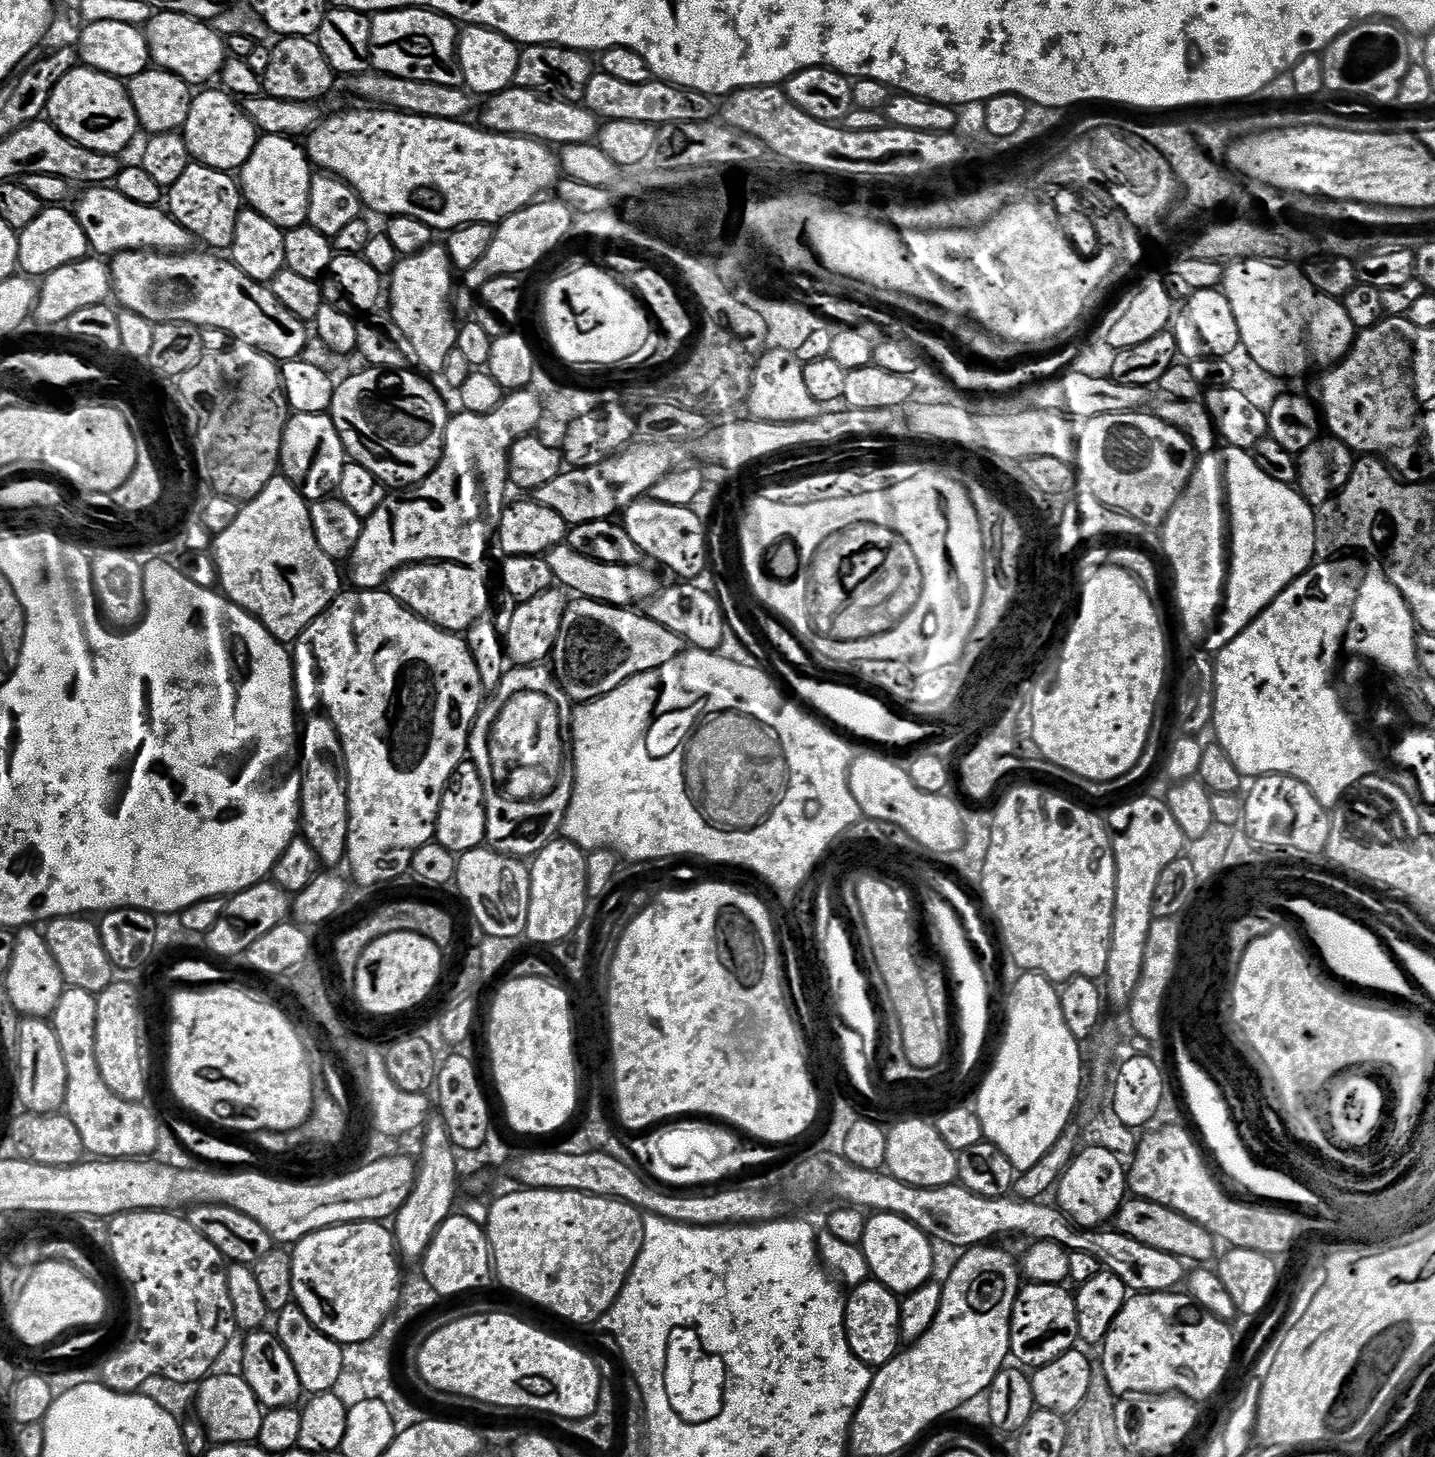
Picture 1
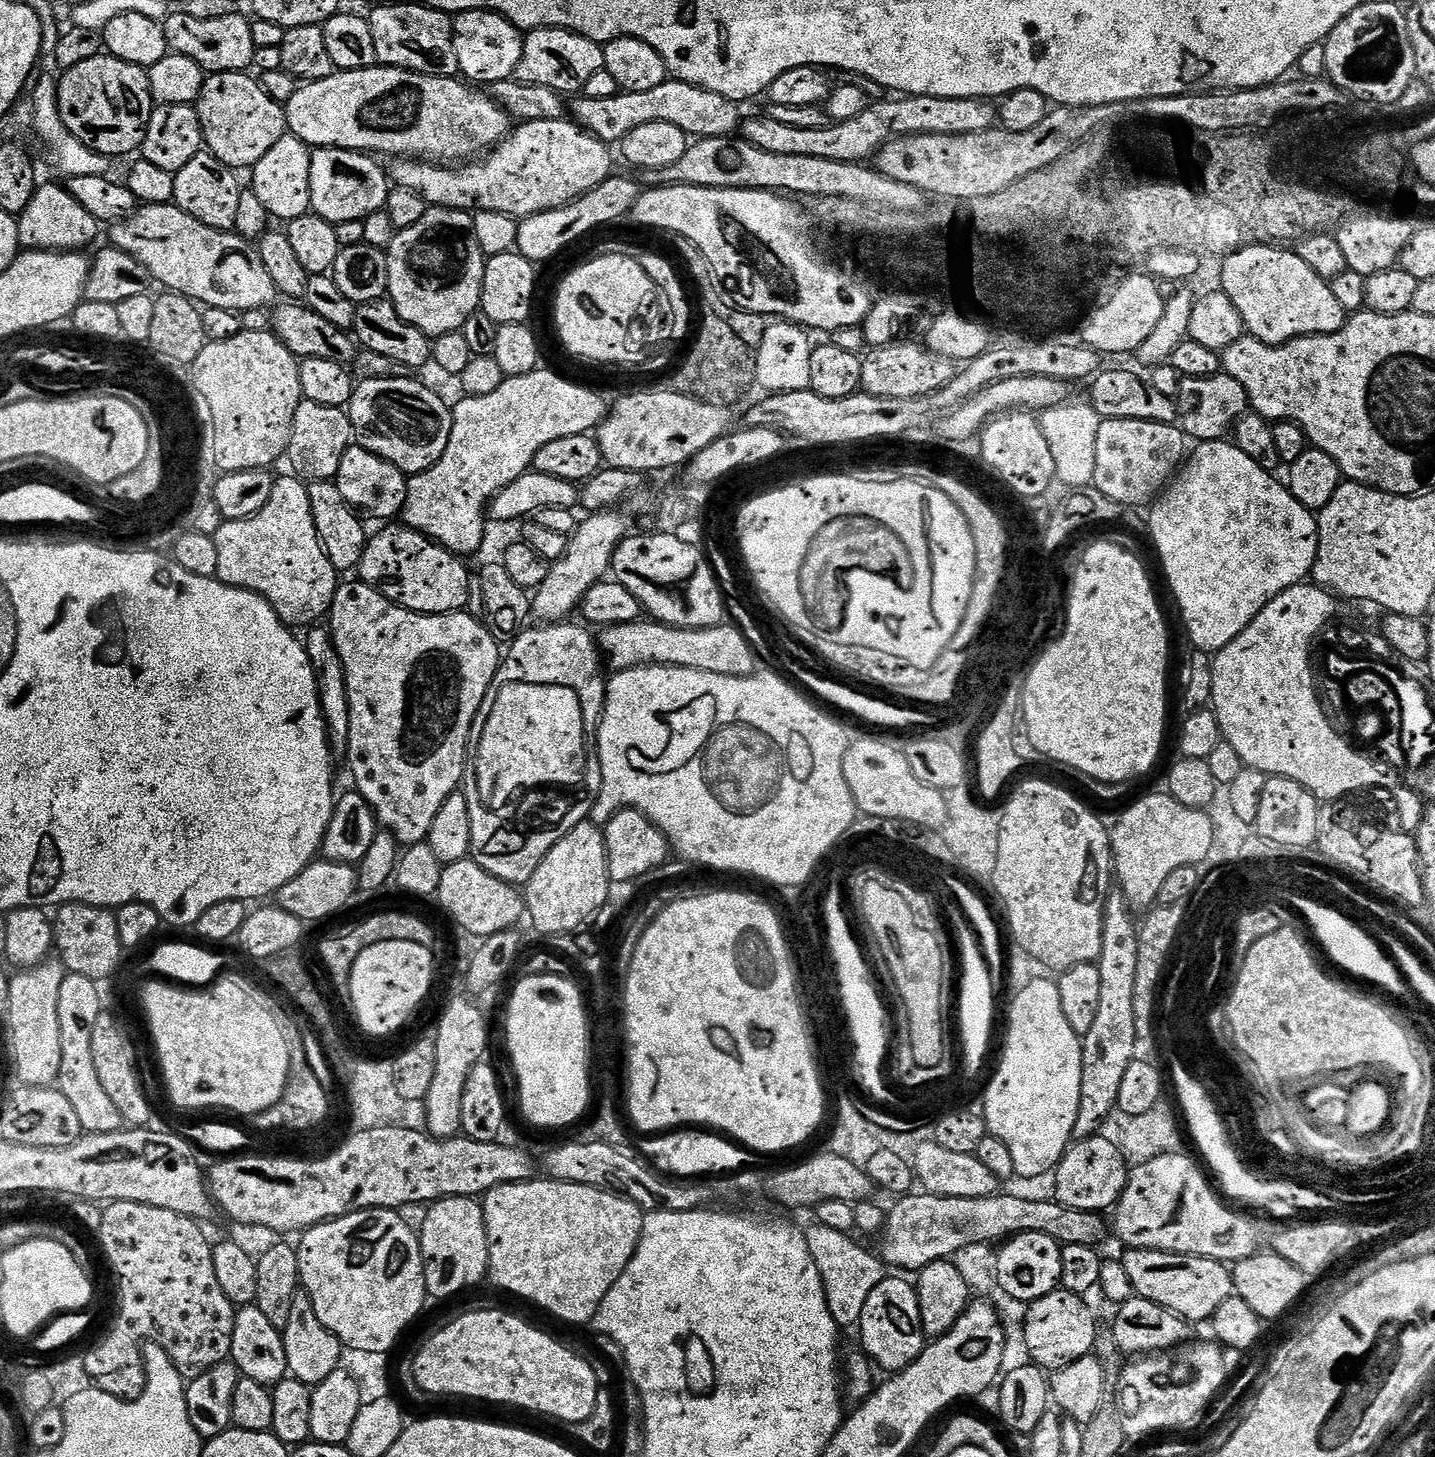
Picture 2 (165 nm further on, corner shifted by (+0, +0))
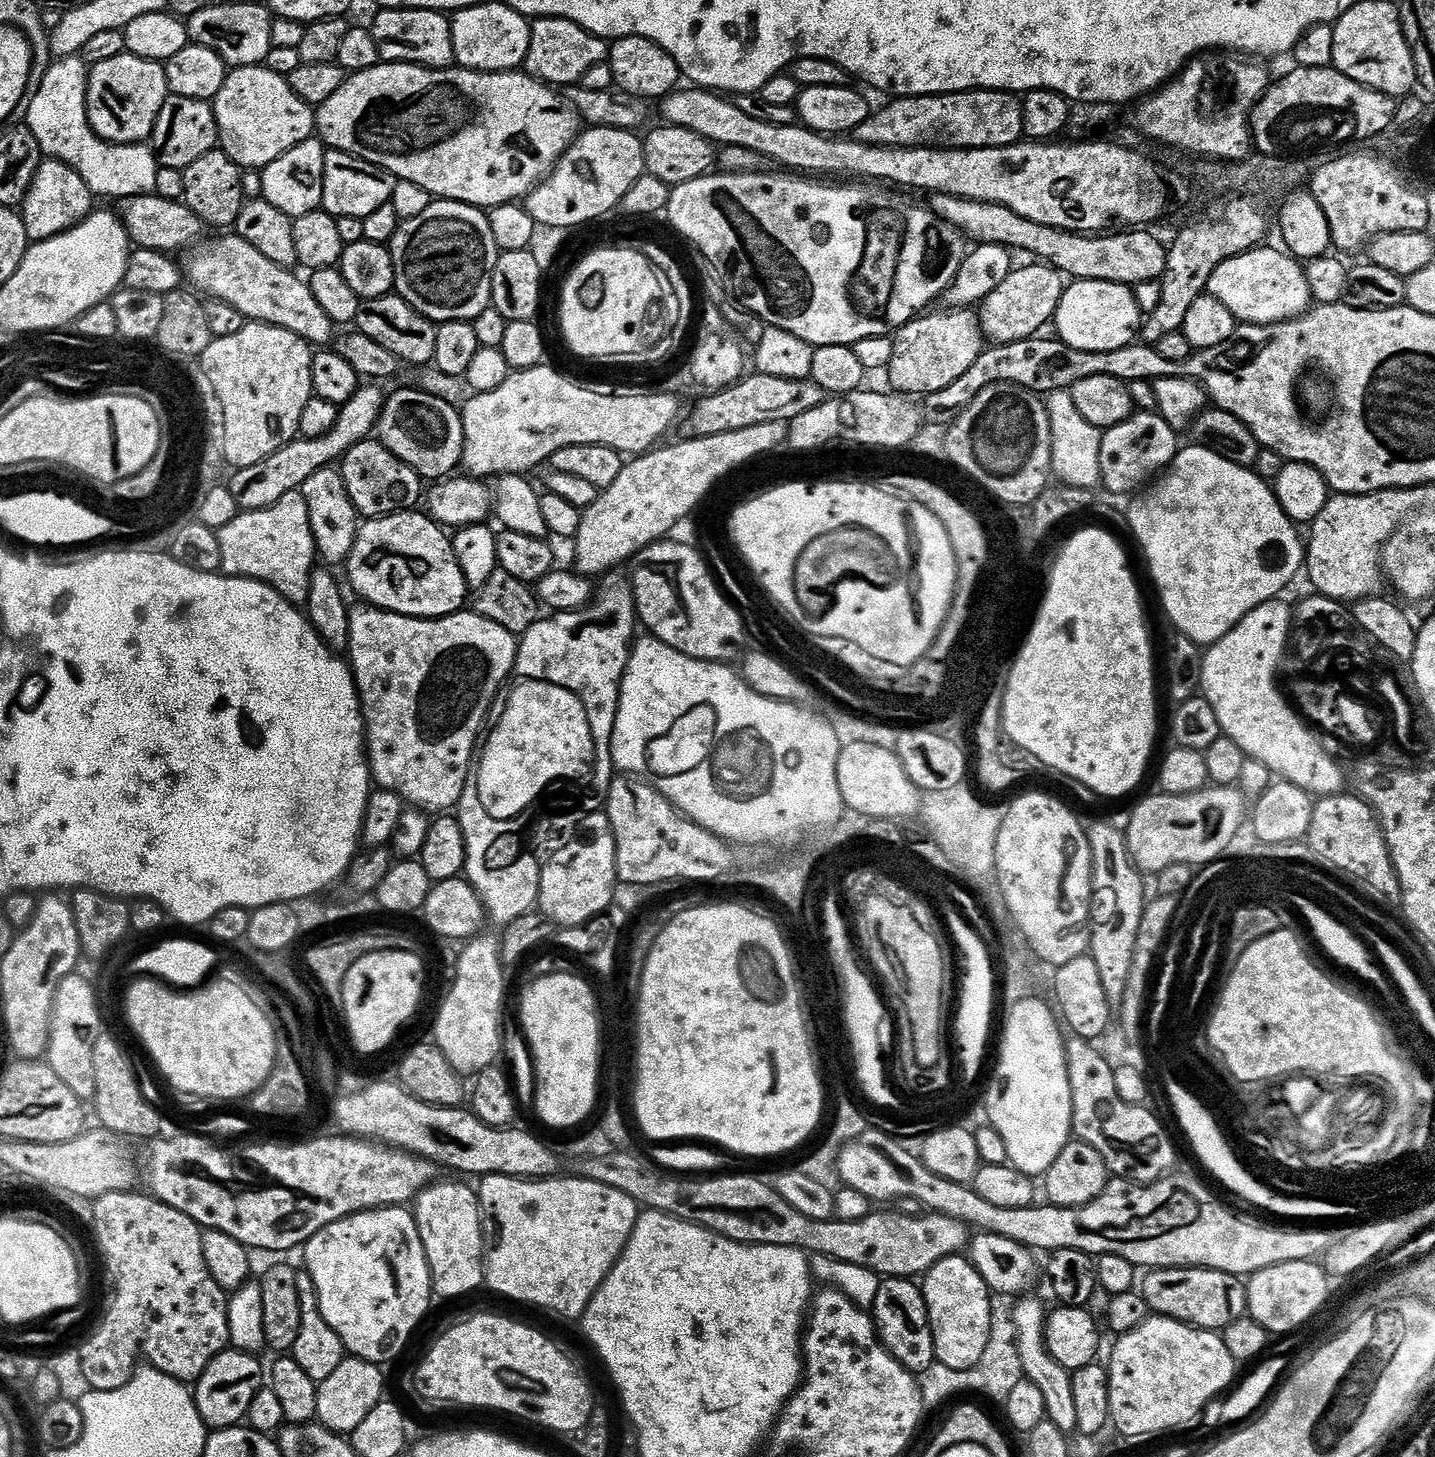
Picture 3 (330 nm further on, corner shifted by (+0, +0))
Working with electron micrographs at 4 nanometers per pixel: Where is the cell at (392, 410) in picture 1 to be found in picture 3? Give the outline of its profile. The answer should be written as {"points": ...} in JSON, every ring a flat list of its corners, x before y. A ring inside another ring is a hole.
{"points":[[404,388,387,397,378,425,380,443,406,462,425,481,441,481,461,467,464,458,464,418,459,407,432,392]]}

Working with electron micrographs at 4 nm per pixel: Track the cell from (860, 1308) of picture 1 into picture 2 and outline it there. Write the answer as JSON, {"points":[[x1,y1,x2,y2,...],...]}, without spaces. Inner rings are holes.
{"points":[[887,1275,872,1289,856,1325,857,1332,860,1332,861,1351,879,1371,882,1369,886,1374,900,1372,915,1362,926,1343,915,1285,898,1276,902,1277]]}

